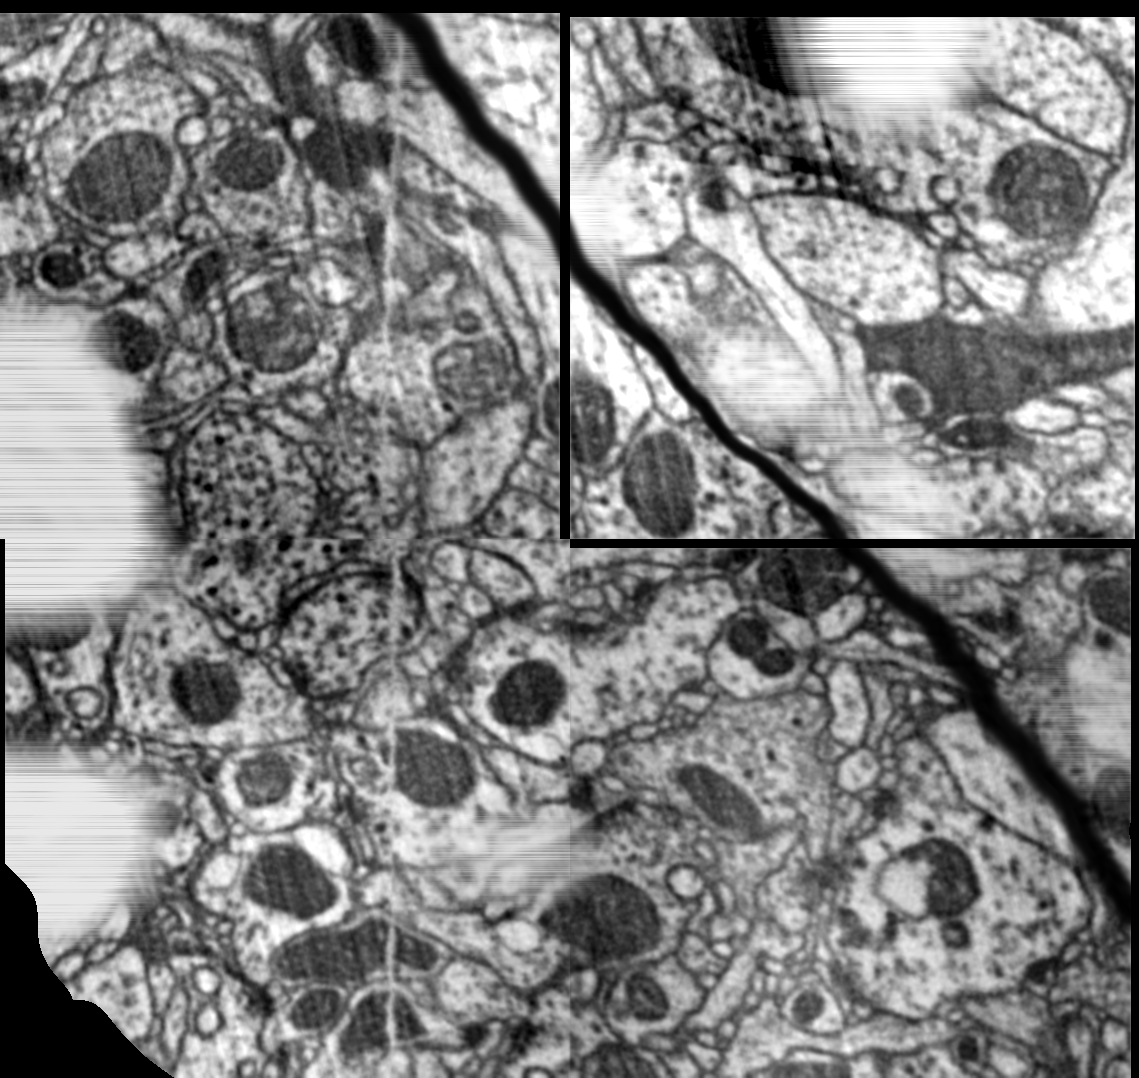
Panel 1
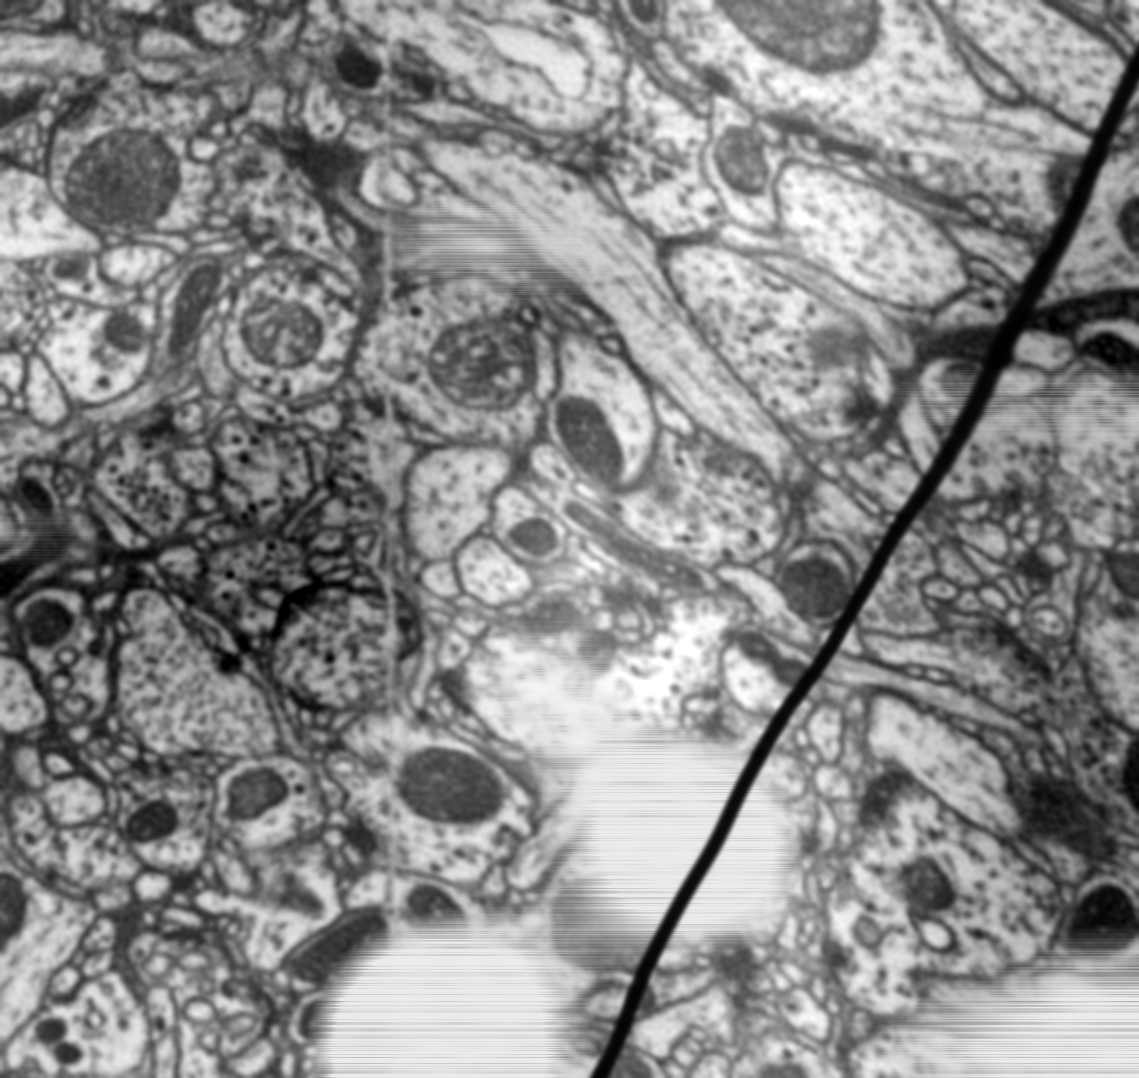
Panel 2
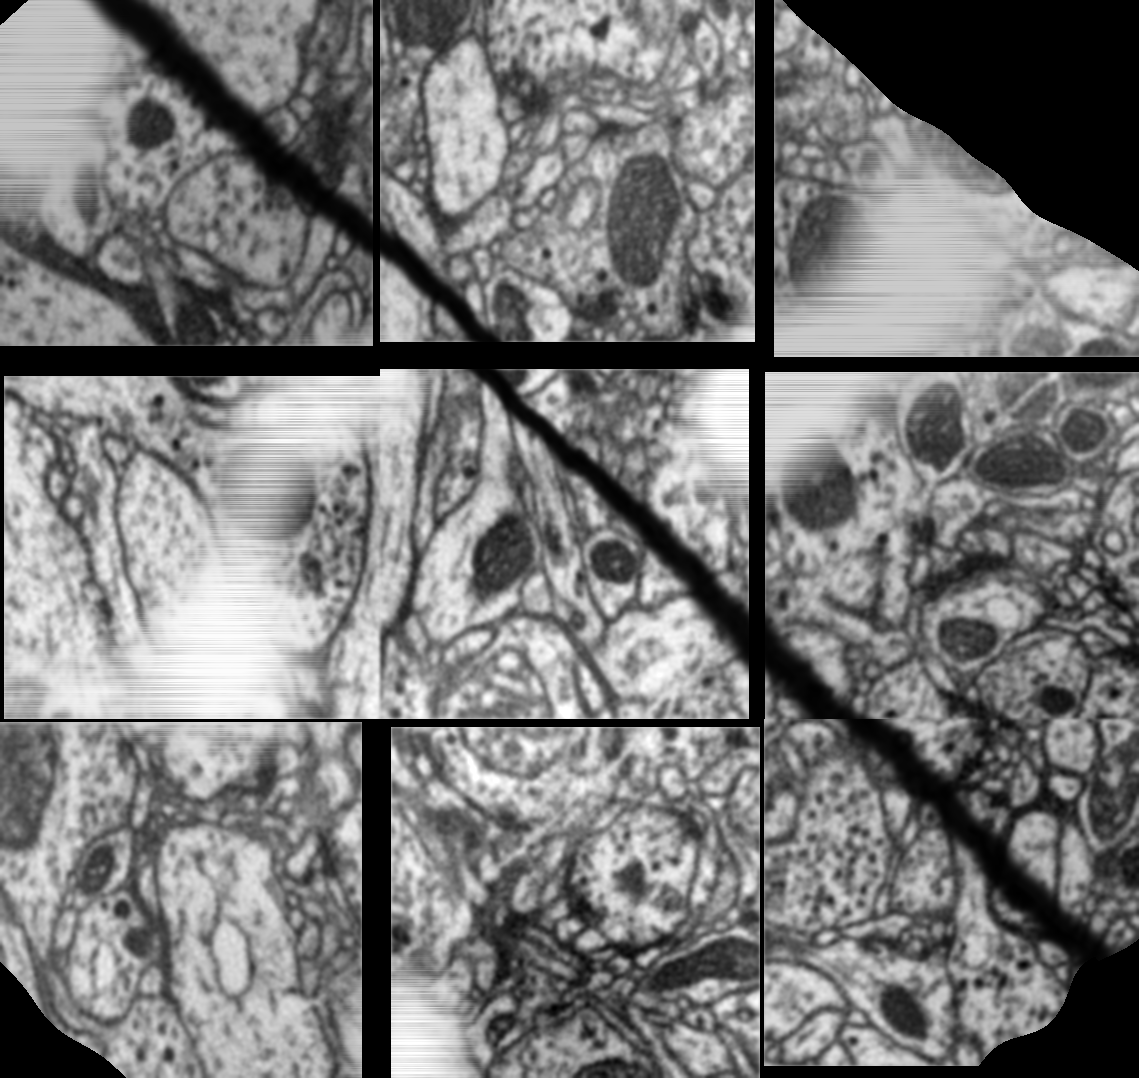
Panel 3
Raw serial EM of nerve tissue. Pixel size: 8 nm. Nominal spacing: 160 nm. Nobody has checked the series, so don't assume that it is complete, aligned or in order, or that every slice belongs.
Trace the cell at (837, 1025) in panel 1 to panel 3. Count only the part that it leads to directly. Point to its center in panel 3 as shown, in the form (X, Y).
(778, 36)

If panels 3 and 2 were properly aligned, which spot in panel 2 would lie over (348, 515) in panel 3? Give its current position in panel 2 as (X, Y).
(757, 386)

